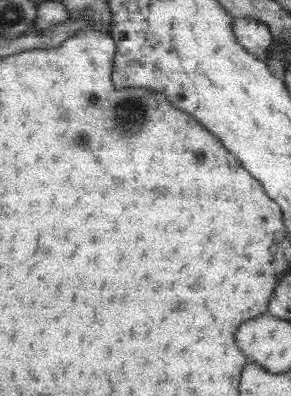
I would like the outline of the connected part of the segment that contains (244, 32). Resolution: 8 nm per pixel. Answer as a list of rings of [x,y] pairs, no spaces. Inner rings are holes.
[[[235,18],[234,31],[239,42],[258,58],[266,59],[275,45],[268,24],[257,19]]]

